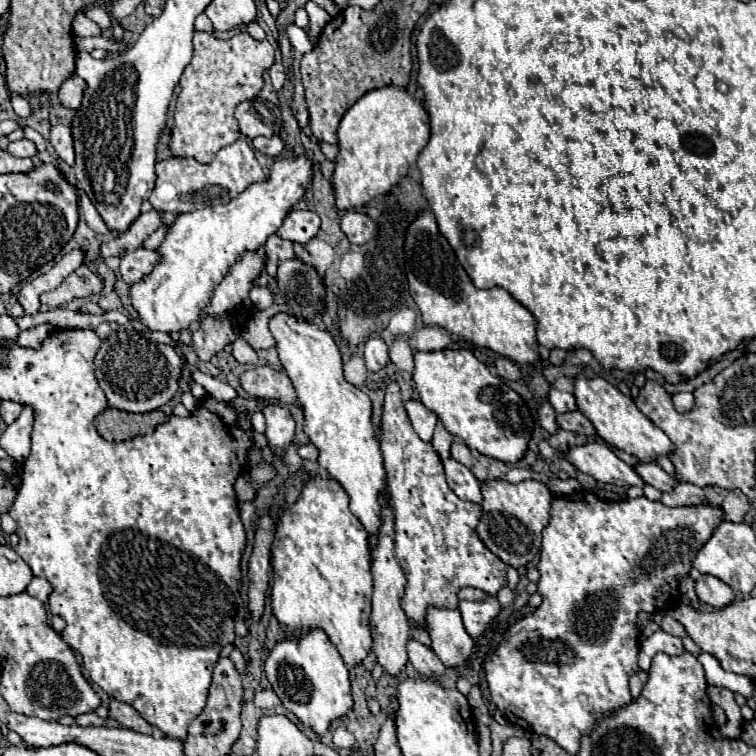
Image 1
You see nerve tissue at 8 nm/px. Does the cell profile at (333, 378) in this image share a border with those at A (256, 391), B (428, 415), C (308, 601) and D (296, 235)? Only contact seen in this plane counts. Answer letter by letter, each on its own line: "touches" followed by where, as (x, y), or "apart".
A: touches (293, 386)
B: apart
C: touches (350, 509)
D: apart

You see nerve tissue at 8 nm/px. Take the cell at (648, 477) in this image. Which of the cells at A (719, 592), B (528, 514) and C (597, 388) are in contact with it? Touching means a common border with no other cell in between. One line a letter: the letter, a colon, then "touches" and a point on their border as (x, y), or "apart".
A: apart
B: apart
C: touches (645, 462)

